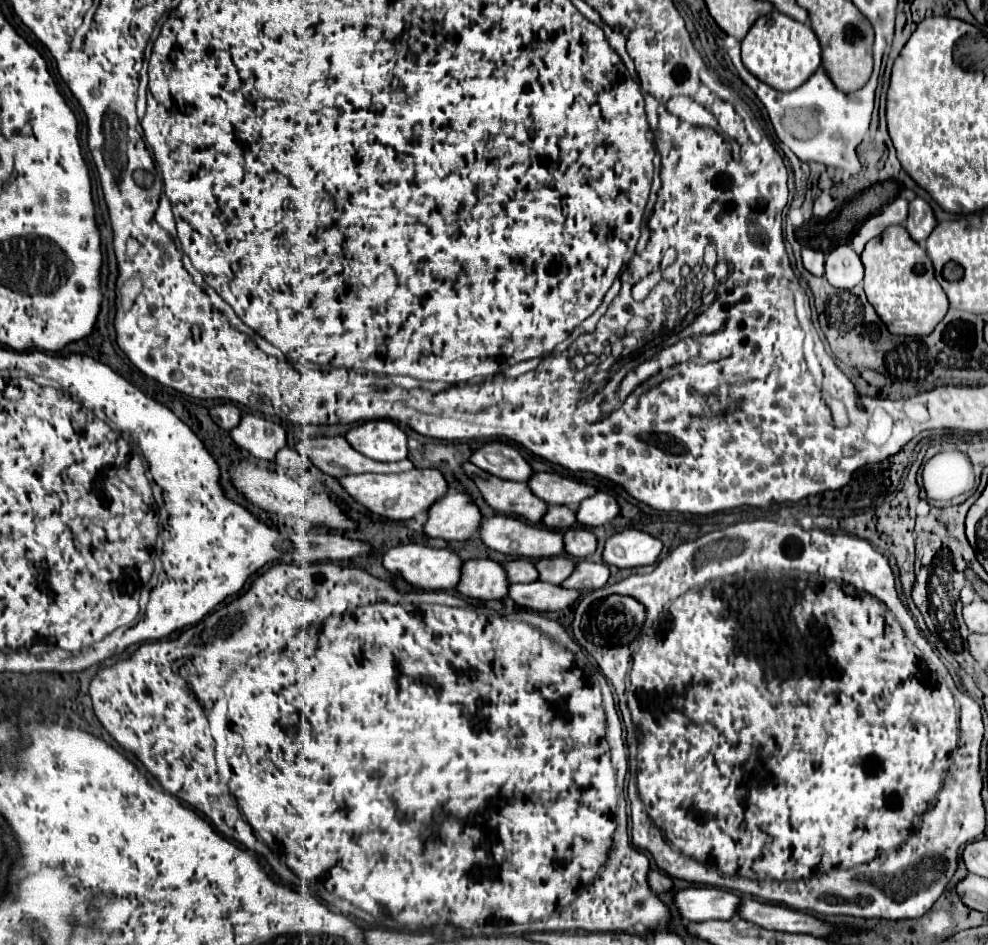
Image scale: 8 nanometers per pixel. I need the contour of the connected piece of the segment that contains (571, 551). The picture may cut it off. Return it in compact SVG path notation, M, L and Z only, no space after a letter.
M570 527L564 531L564 551L572 557L588 557L596 551L596 537L586 527Z

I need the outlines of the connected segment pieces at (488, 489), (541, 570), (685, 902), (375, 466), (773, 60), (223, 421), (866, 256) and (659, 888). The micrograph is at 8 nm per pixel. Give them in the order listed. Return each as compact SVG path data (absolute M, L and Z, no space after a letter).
M468 461L462 465L462 469L476 483L482 497L492 509L506 513L506 515L518 515L532 525L540 525L540 519L544 517L544 511L548 505L536 499L536 495L528 491L526 483L506 481L506 479L488 475L486 471L476 469Z
M566 555L556 557L556 559L540 559L536 561L536 571L538 571L538 579L552 583L552 585L560 585L570 573L572 573L574 561L568 559Z
M688 887L674 893L674 905L682 919L688 921L710 921L710 919L732 919L736 915L738 895L716 889L716 887Z
M316 437L302 439L296 445L296 451L310 459L320 471L340 477L340 475L358 475L358 473L402 473L414 469L414 465L404 459L396 463L380 463L368 459L354 451L344 437Z
M772 11L760 17L742 39L742 63L762 83L778 91L792 91L806 83L820 67L820 43L810 25L798 23L780 11Z
M232 403L214 405L214 407L210 409L210 417L212 417L212 421L214 421L218 427L230 431L230 429L236 427L236 423L240 423L240 409L234 407Z
M904 225L888 227L888 229L884 229L882 235L868 241L866 249L862 251L862 265L866 269L866 275L864 275L866 297L868 297L870 305L874 307L876 315L884 321L884 325L888 327L888 331L892 335L910 335L910 337L928 335L936 327L936 323L946 315L948 299L946 299L944 291L940 289L940 285L936 283L934 267L932 267L926 251L912 241L912 237L908 235Z
M650 871L648 873L648 885L654 893L666 893L672 891L672 879L662 871Z

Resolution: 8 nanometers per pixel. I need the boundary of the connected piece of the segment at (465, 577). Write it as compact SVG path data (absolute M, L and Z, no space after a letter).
M470 559L462 563L460 569L460 581L456 585L456 591L464 597L472 599L482 599L482 601L492 601L492 599L502 599L508 595L508 577L504 575L504 567L496 561L490 559Z

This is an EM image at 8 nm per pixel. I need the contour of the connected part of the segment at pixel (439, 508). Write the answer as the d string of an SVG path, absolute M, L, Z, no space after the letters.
M446 493L428 509L424 533L444 541L466 541L480 527L482 515L464 493Z

